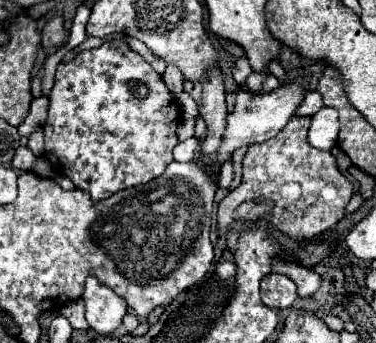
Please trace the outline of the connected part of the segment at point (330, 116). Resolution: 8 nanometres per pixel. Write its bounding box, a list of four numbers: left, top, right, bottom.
[307,108,339,150]

